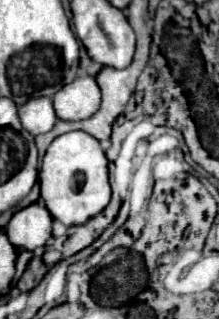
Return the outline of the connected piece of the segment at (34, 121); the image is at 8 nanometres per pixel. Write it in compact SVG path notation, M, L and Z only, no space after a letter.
M36 97L26 101L26 105L18 109L18 117L22 121L22 127L32 135L48 133L58 121L52 107L52 99L48 97Z

